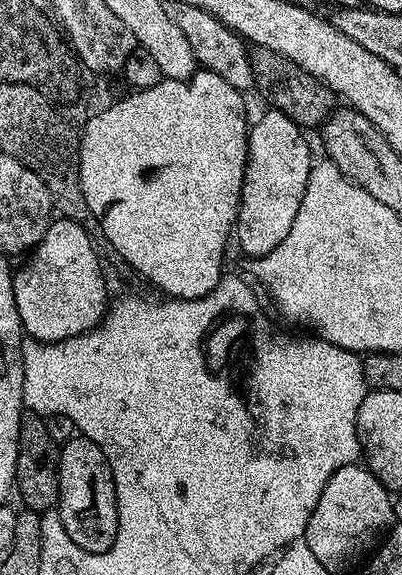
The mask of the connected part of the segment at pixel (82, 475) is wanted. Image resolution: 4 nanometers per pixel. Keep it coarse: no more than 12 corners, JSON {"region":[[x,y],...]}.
{"region":[[101,447],[60,448],[57,510],[78,547],[104,553],[119,530]]}

